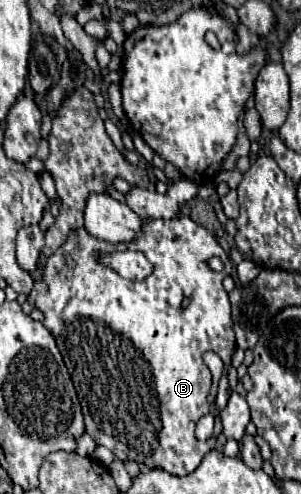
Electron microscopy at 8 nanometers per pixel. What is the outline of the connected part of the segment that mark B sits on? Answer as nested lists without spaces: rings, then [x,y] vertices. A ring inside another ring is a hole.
[[[177,215],[173,219],[143,219],[141,229],[139,237],[131,243],[99,241],[91,237],[85,227],[69,231],[67,241],[51,257],[47,257],[43,275],[35,281],[27,301],[45,315],[43,325],[55,337],[67,371],[71,373],[91,439],[97,445],[107,447],[121,461],[135,461],[141,467],[163,469],[171,475],[189,475],[199,467],[201,459],[215,449],[217,435],[221,433],[221,419],[215,417],[215,433],[209,441],[199,443],[193,437],[195,423],[209,413],[207,393],[211,387],[211,373],[201,359],[205,351],[215,351],[225,363],[225,371],[219,381],[217,409],[223,409],[229,399],[227,371],[235,351],[235,331],[223,279],[231,273],[231,259],[217,239],[187,215]],[[121,249],[143,251],[153,265],[153,273],[143,281],[129,281],[95,261],[93,253],[97,251],[103,253]],[[211,257],[219,257],[223,261],[225,269],[221,273],[209,267],[207,261]],[[187,295],[191,295],[193,301],[183,307],[181,301]]]

